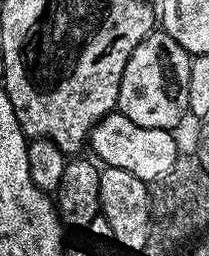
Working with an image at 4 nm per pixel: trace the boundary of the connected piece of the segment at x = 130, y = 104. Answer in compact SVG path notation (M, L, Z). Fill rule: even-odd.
M163 29L153 30L147 35L130 53L130 61L126 61L126 69L122 69L122 81L118 89L118 101L116 102L118 111L134 121L135 125L148 126L150 129L162 129L172 131L182 119L182 115L189 112L188 90L190 89L190 65L192 56L174 37L170 37Z

